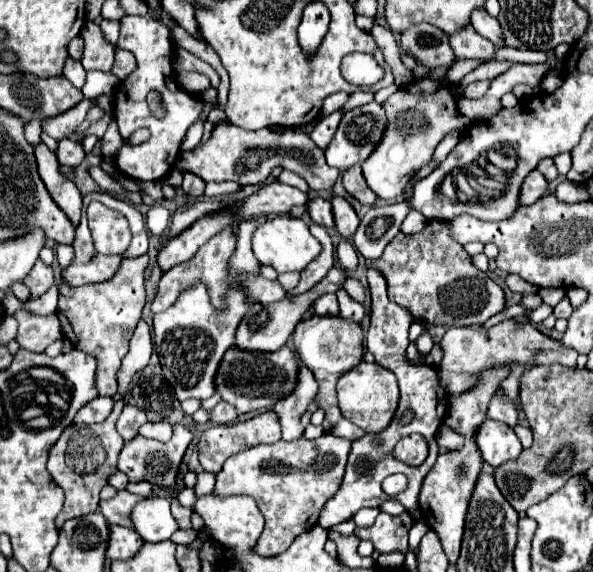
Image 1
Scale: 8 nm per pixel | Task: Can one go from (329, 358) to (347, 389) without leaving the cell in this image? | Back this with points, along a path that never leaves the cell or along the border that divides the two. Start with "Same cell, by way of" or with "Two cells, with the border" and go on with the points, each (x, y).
Two cells, with the border (363, 361), (358, 366), (352, 367), (352, 370), (346, 372), (338, 380), (336, 392), (342, 414), (350, 422), (364, 430), (365, 433)

